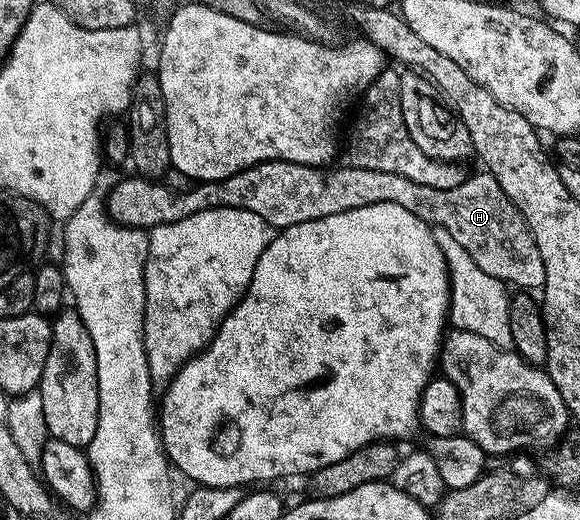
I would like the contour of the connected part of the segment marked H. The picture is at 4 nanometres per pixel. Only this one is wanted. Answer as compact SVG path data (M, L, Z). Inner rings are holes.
M259 161L248 169L239 169L234 175L226 179L214 182L193 183L186 191L172 190L163 183L155 183L153 180L130 175L126 181L120 182L106 197L106 212L117 225L129 225L132 229L151 231L158 225L172 223L178 219L186 219L186 215L198 215L198 211L210 211L218 207L234 207L254 211L273 230L279 231L286 227L294 227L298 223L306 223L310 219L320 219L326 215L336 215L338 211L354 211L354 207L370 207L370 203L398 203L406 211L410 211L412 217L417 217L421 223L427 223L432 227L439 227L450 231L458 247L486 271L494 279L507 283L520 291L540 291L544 288L546 279L546 267L542 263L542 255L534 243L528 224L524 222L524 216L518 211L518 207L502 191L498 179L487 171L479 171L473 177L465 176L458 187L449 189L435 189L422 183L414 183L414 179L406 179L406 175L398 175L390 171L370 171L357 165L341 164L341 169L336 167L320 168L311 165L299 165L289 161Z

